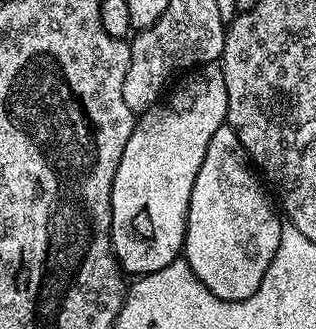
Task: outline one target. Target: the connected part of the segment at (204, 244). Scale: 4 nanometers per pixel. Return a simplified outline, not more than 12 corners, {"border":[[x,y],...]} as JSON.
{"border":[[239,136],[207,144],[183,260],[222,302],[253,295],[279,248]]}

